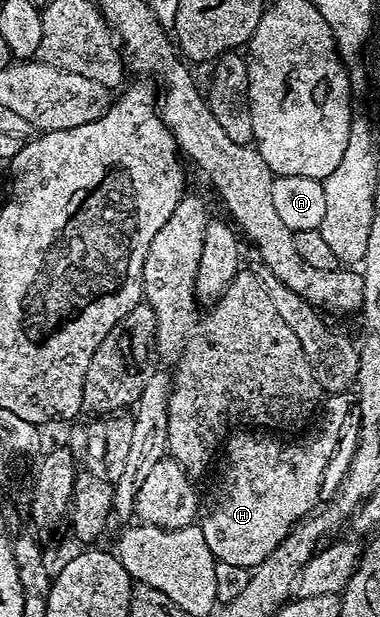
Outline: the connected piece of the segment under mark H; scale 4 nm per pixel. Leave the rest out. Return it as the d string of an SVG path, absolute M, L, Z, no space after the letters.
M348 398L331 401L332 412L325 414L320 429L309 440L279 440L276 436L263 436L260 430L237 430L228 437L222 452L224 477L220 480L220 493L212 509L203 513L198 524L202 538L206 538L206 546L210 546L217 560L249 570L256 568L267 556L274 554L276 547L301 520L313 515L321 507L320 490L328 464L335 456L347 457L353 451L353 440L360 426L359 407L353 401L351 404L344 399Z

